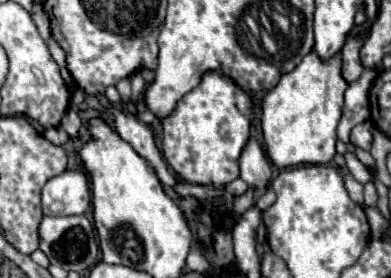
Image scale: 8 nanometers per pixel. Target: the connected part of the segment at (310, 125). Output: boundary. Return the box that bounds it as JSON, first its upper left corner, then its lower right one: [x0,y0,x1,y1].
[262,52,348,168]

